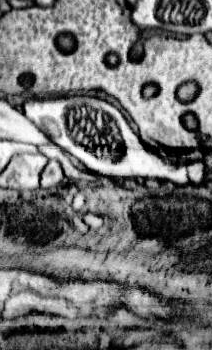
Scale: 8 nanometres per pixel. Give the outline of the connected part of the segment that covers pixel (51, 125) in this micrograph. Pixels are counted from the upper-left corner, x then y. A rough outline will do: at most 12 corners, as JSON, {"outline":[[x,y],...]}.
{"outline":[[93,96],[27,100],[25,116],[89,172],[189,184]]}

